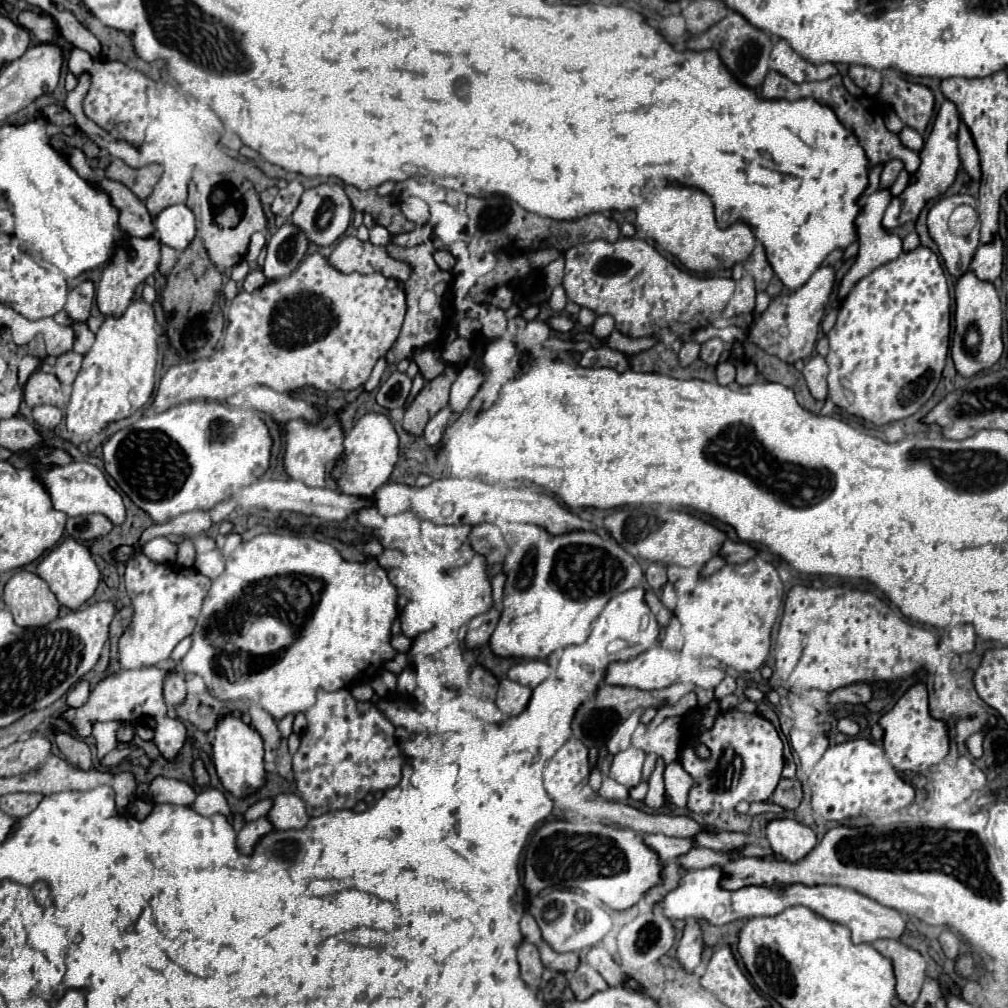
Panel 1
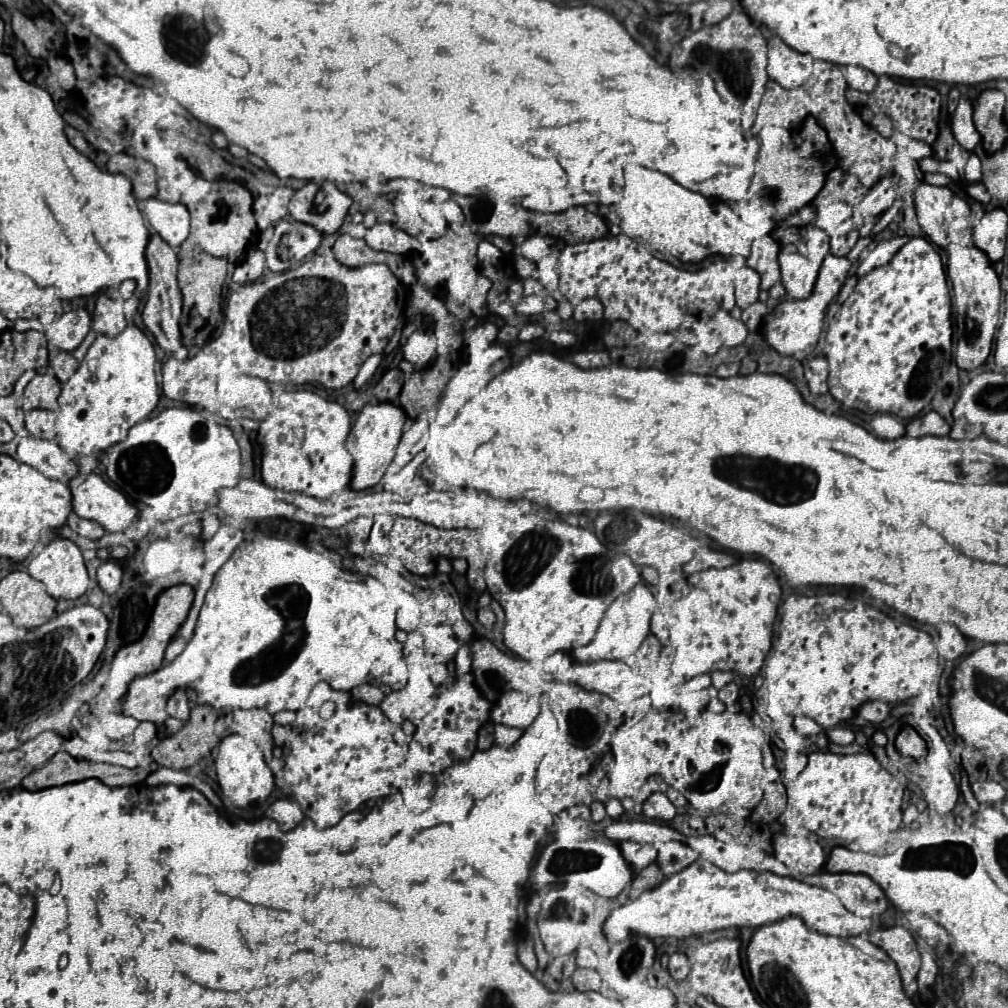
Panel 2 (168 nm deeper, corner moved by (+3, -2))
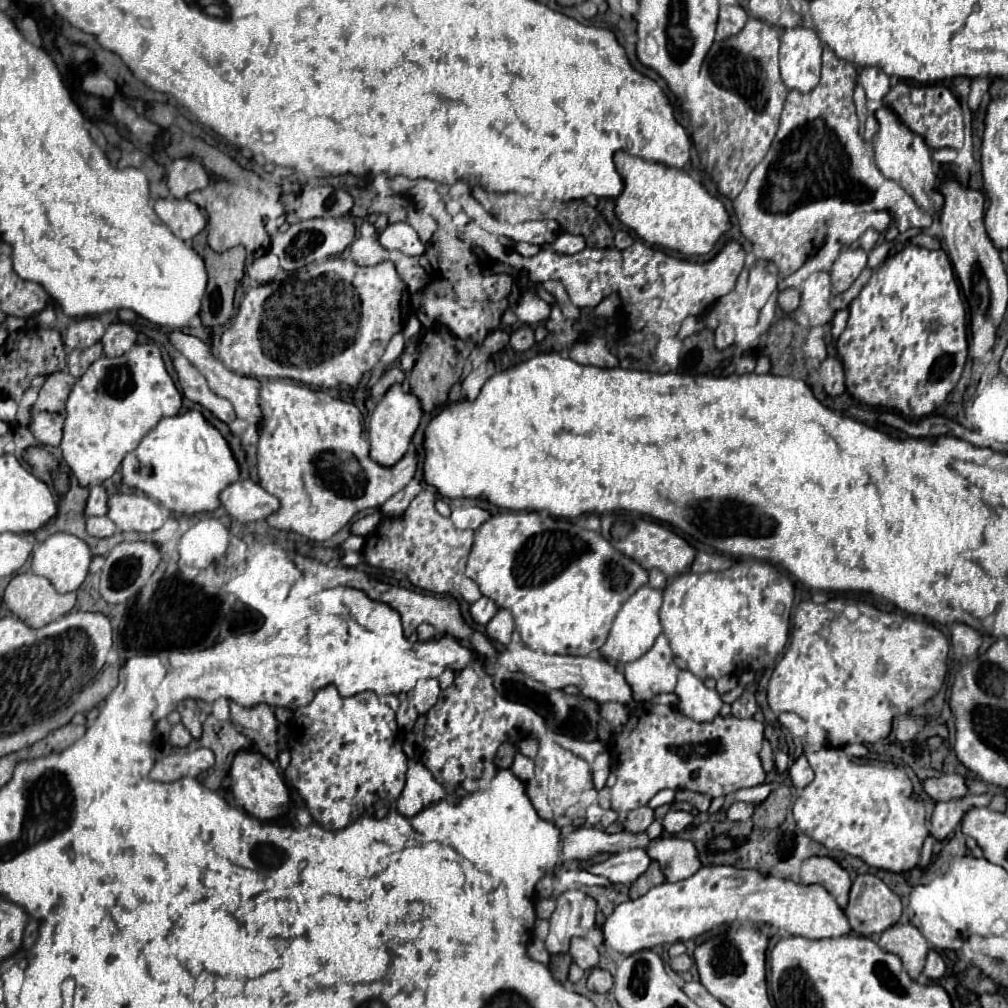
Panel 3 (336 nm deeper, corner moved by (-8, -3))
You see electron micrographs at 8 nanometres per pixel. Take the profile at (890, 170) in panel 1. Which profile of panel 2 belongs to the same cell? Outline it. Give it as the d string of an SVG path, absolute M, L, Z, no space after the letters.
M886 176L886 178L882 178L882 184L874 184L874 188L870 188L870 192L866 192L866 196L860 200L860 204L854 206L854 214L852 214L854 224L862 226L868 218L878 216L892 206L892 202L896 200L894 182L896 182L896 176Z

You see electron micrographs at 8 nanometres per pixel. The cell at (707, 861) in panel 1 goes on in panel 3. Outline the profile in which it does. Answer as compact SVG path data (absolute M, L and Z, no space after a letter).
M663 837L647 847L647 853L661 865L667 881L683 881L703 865L697 847L689 839Z

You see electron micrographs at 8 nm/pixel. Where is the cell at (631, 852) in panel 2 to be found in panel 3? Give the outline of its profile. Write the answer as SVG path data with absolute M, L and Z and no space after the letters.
M627 849L613 853L603 863L589 867L589 871L607 877L611 883L633 883L641 877L651 865L651 857L645 849Z

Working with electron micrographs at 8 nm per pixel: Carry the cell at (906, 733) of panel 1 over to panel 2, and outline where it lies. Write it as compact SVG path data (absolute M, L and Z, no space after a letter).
M904 726L896 740L894 740L894 748L902 754L902 756L912 756L918 762L924 762L926 756L926 742L924 738L912 728L912 726Z

